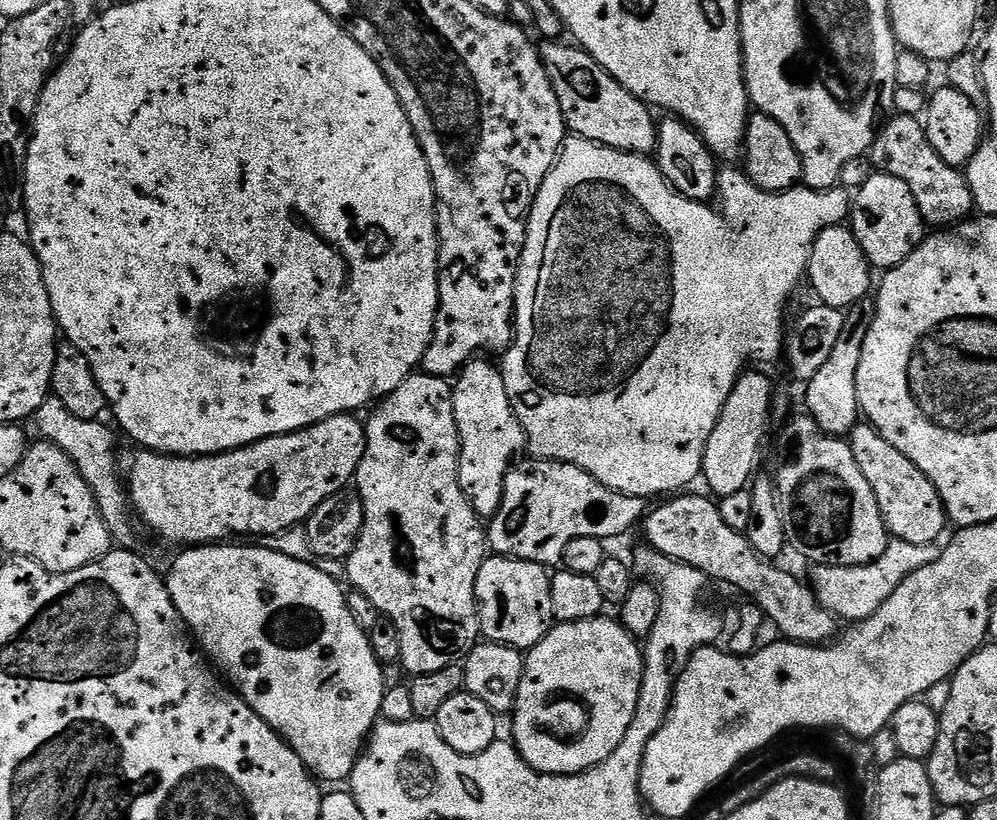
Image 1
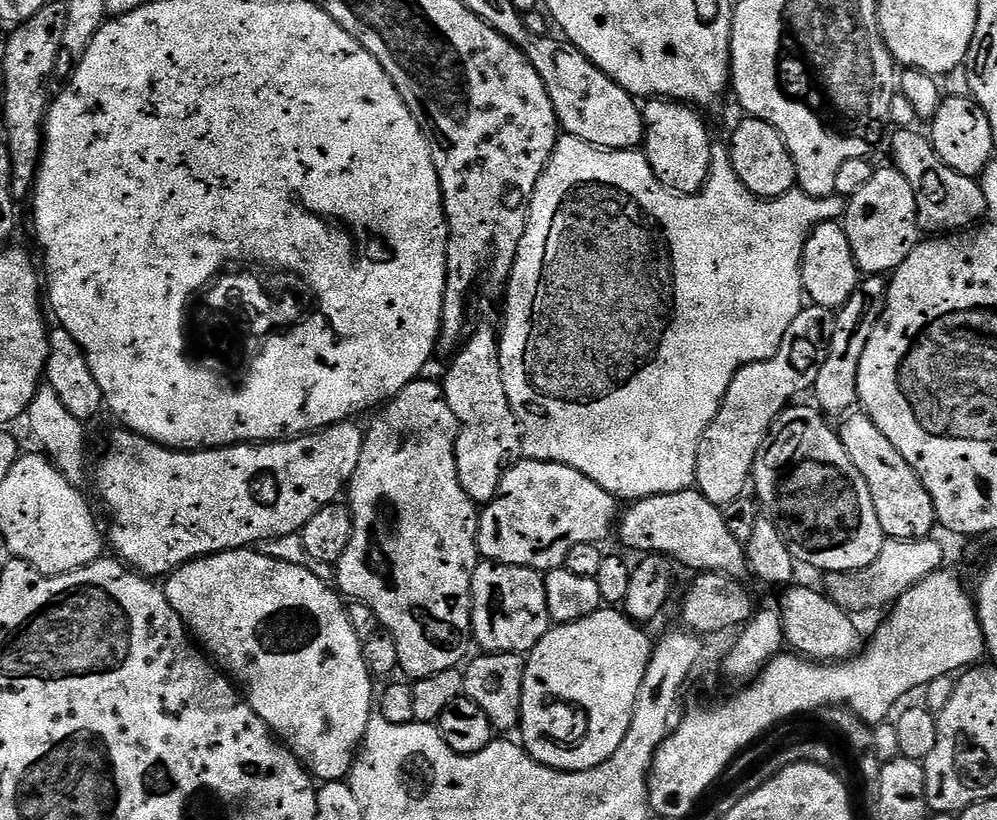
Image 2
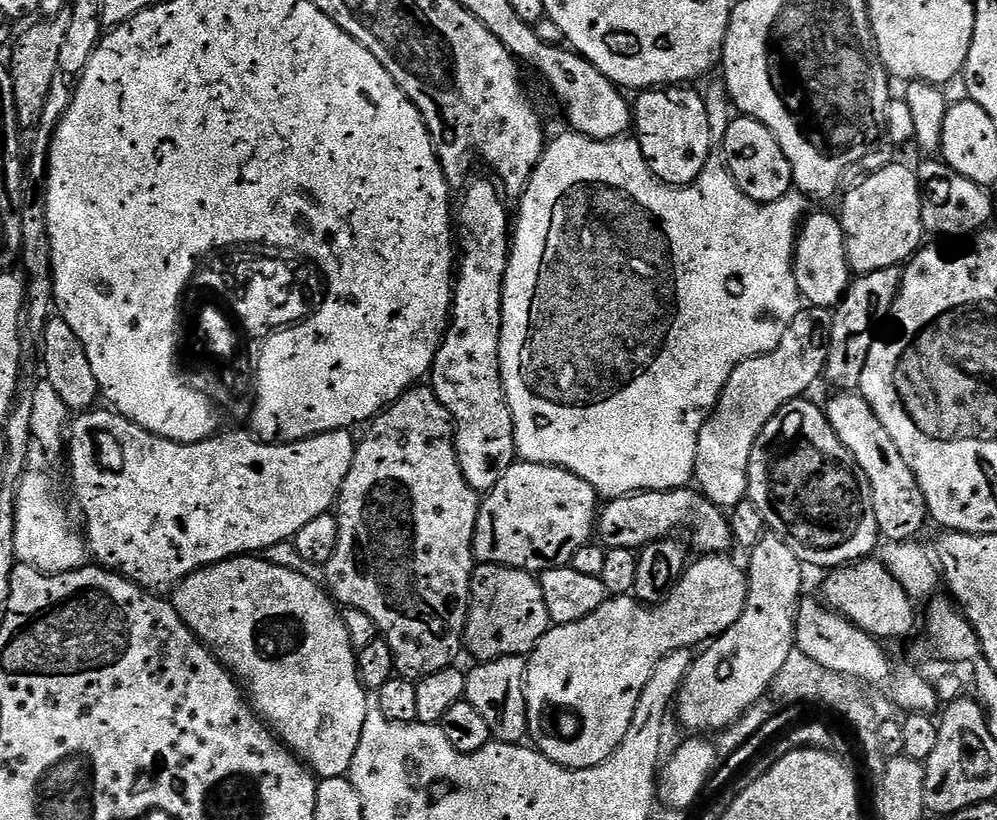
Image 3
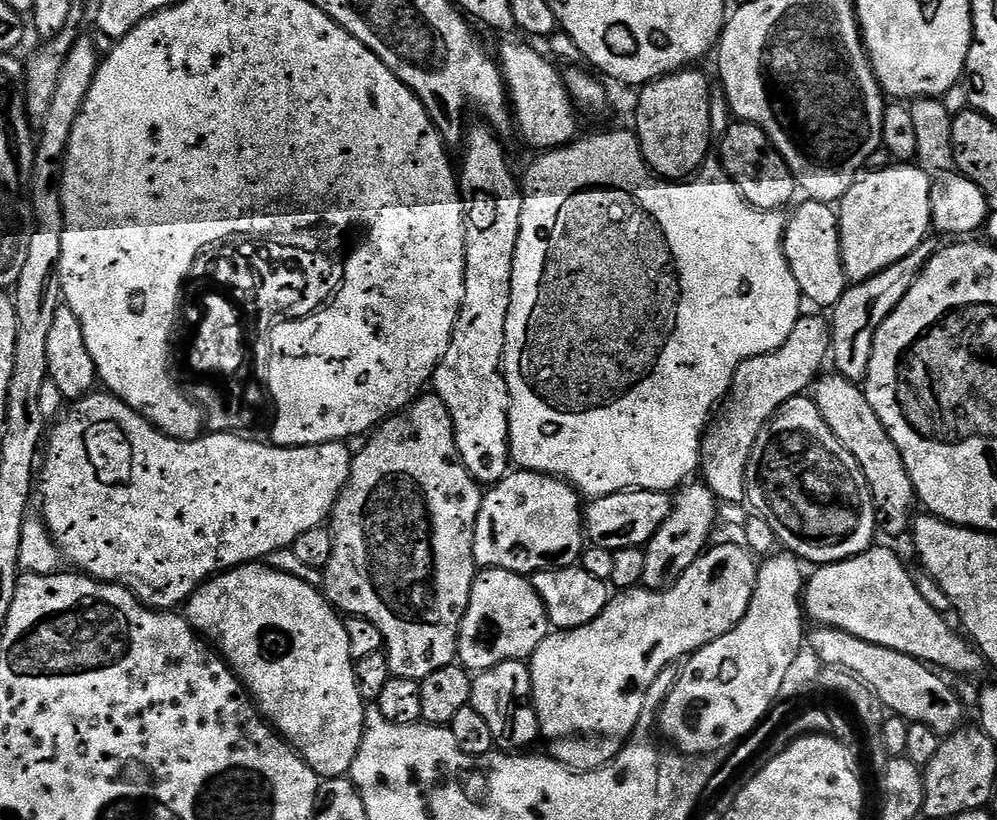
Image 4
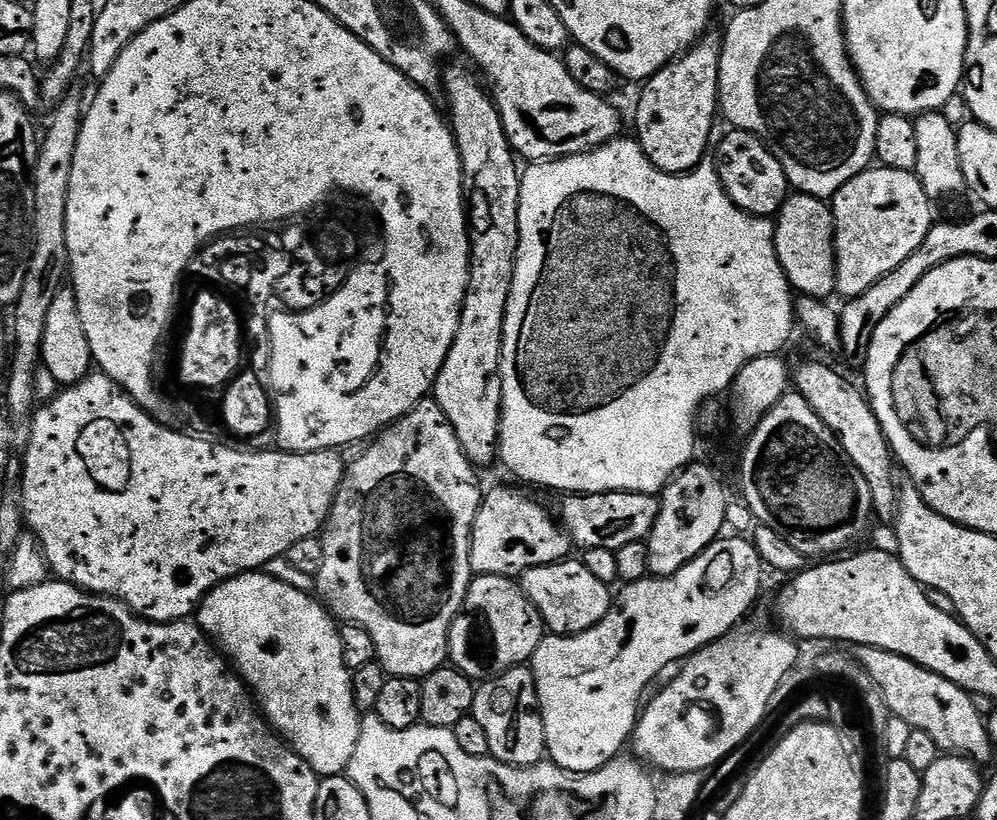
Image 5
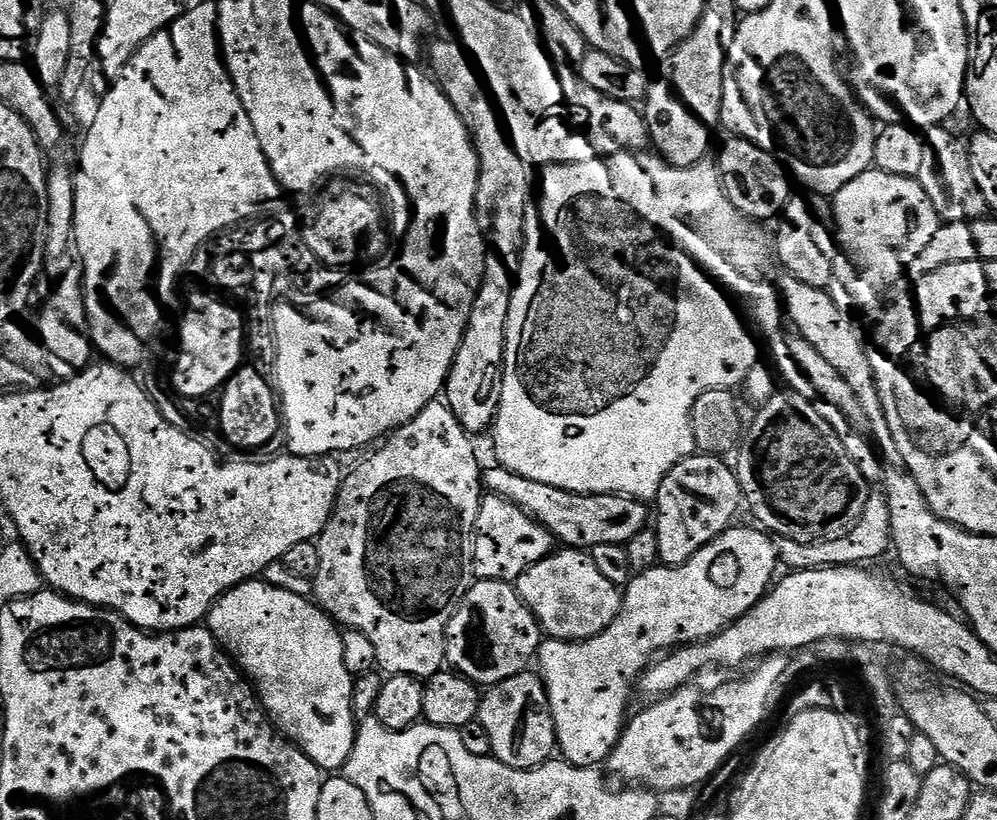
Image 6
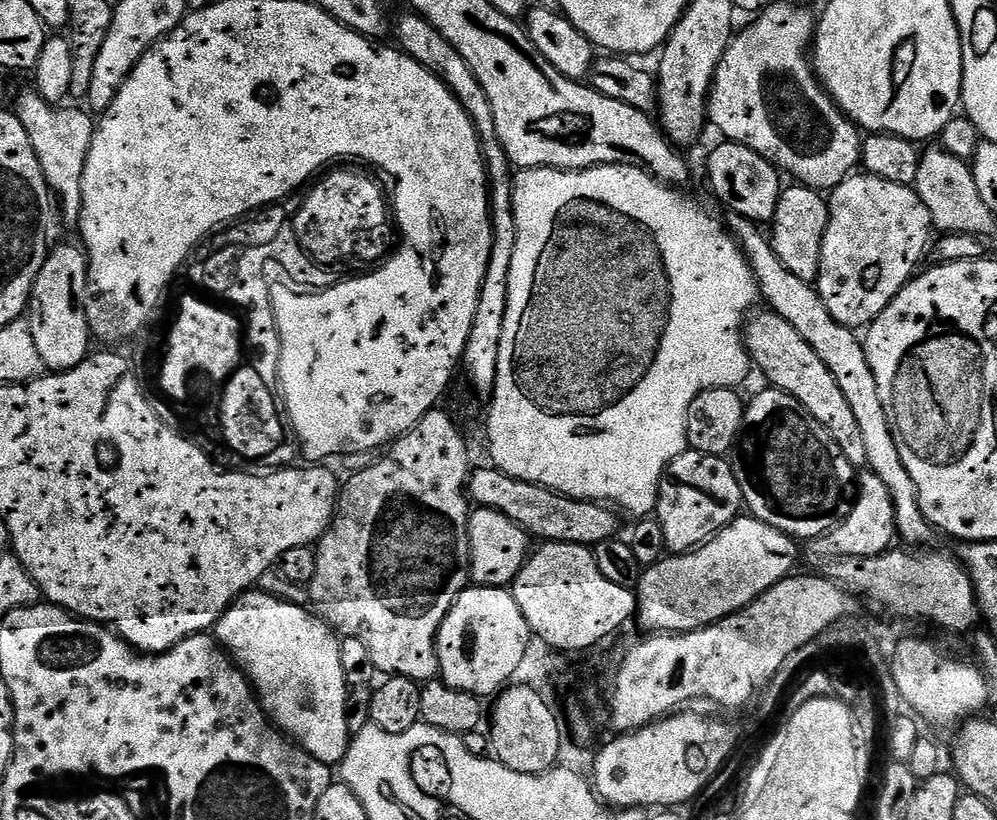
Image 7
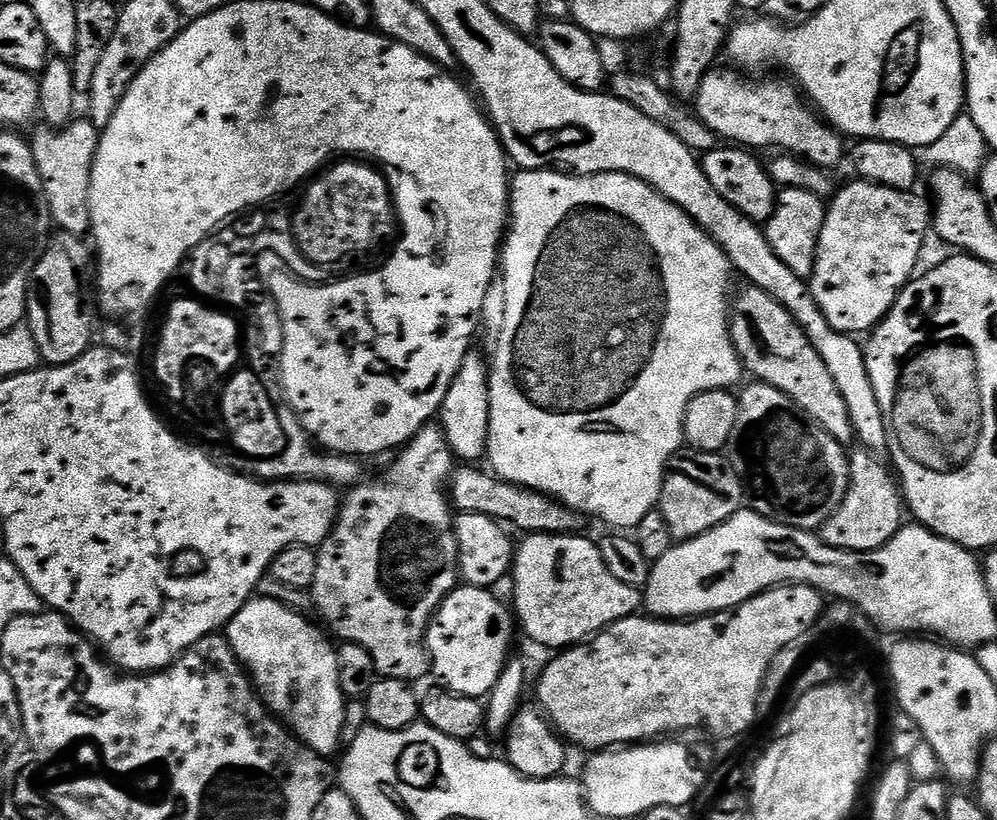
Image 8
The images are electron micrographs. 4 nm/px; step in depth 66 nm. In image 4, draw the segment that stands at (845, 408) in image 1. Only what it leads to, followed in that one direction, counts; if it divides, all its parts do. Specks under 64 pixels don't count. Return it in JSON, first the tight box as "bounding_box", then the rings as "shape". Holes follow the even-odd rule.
{"bounding_box":[830,242,938,382],"shape":[[[932,242],[919,244],[906,258],[886,266],[878,274],[870,278],[853,283],[844,289],[842,298],[831,309],[830,323],[832,328],[832,349],[830,360],[836,363],[835,371],[853,382],[863,382],[868,378],[870,354],[874,350],[874,338],[886,322],[886,318],[906,298],[910,286],[918,278],[918,274],[926,266],[926,262],[938,251]]]}

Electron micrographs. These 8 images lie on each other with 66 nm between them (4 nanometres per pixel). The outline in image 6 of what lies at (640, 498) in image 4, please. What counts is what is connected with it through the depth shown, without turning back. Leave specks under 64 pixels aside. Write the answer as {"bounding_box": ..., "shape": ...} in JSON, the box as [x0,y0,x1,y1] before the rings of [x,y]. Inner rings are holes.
{"bounding_box":[482,466,650,550],"shape":[[[493,466],[485,467],[482,472],[482,484],[493,496],[500,496],[503,500],[518,507],[552,535],[553,541],[559,542],[564,548],[590,550],[599,544],[627,544],[634,534],[641,532],[649,523],[650,508],[643,500],[634,500],[630,496],[585,496],[583,492],[567,492],[554,486],[546,486],[546,482],[534,482],[530,478],[522,478],[514,474],[509,468]]]}

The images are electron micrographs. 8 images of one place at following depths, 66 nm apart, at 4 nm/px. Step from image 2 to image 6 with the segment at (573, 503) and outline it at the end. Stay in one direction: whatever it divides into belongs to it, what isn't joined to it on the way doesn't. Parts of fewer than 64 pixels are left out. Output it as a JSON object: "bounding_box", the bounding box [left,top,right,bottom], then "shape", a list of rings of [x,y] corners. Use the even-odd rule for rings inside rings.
{"bounding_box":[472,494,553,582],"shape":[[[488,494],[481,499],[472,542],[472,575],[476,580],[515,582],[525,570],[551,556],[553,551],[552,535],[520,508],[500,496]]]}

